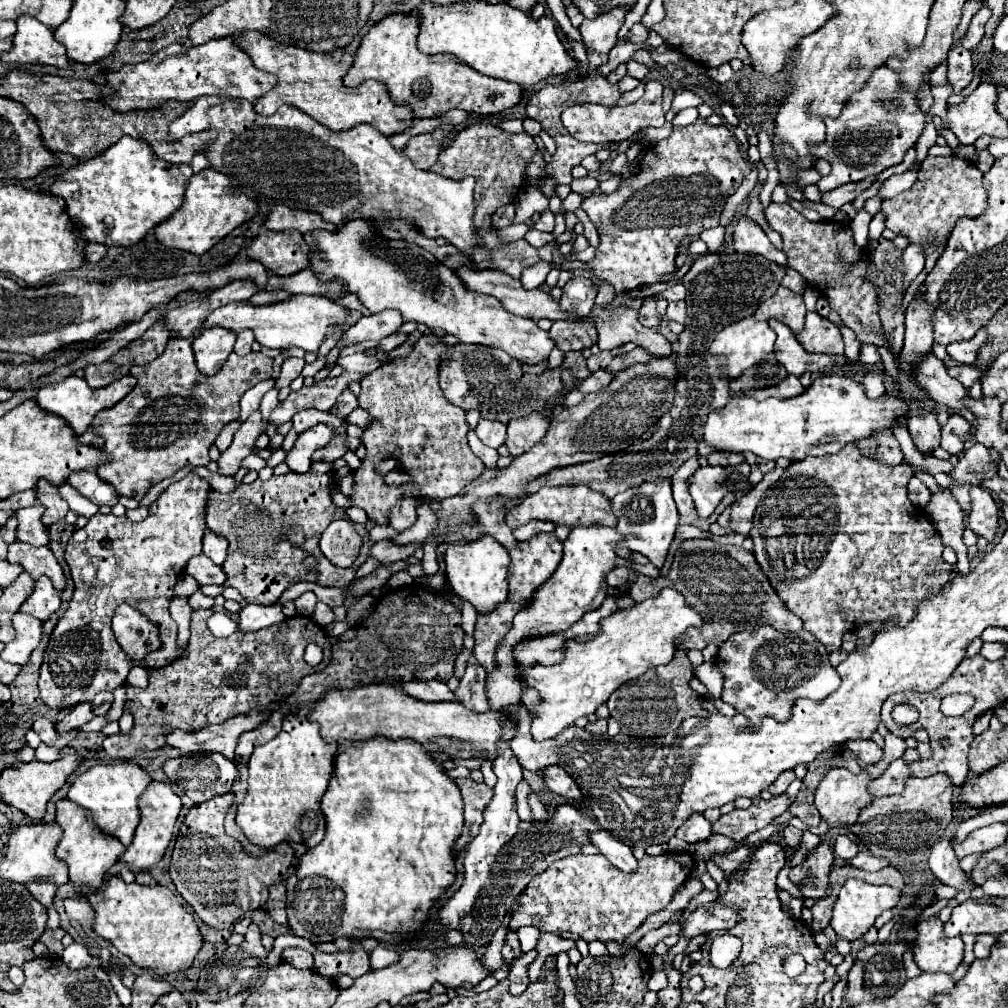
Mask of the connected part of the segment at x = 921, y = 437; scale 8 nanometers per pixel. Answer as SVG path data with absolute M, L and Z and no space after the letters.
M914 413L908 421L908 431L920 453L932 453L940 447L940 425L936 421L936 413Z

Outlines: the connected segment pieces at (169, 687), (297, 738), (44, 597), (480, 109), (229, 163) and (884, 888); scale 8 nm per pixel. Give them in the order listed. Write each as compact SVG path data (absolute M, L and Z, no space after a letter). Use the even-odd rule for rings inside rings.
M224 607L192 611L190 641L186 647L188 657L178 659L168 667L148 669L146 689L126 685L124 713L134 717L134 727L128 737L136 749L154 751L166 747L164 735L168 735L168 727L198 731L198 727L224 723L236 715L248 713L254 707L268 707L274 699L286 699L300 685L302 677L320 673L332 659L332 645L326 633L310 617L294 615L254 633L236 631L226 639L218 639L206 627L208 617L216 611L222 611L230 619L238 621L238 613L230 613ZM308 643L316 643L324 649L324 659L316 667L310 667L304 661L304 647ZM270 679L280 681L278 691L268 689Z
M294 713L284 717L282 731L276 735L276 739L258 747L248 761L248 795L238 805L236 823L244 831L250 843L260 845L264 849L274 847L282 841L304 843L306 847L316 847L324 839L326 823L320 811L320 799L326 793L328 781L334 771L334 755L336 755L336 743L322 741L320 727L316 727L316 723Z
M40 577L36 581L34 593L26 599L26 603L20 607L22 613L28 613L40 621L46 621L54 611L60 607L60 591L52 585L48 577Z
M398 13L398 15L388 15L378 25L374 25L364 35L354 55L354 63L348 75L344 77L344 85L358 87L368 79L382 81L388 87L392 101L396 105L410 105L410 109L418 119L436 117L450 109L462 109L478 115L494 115L520 103L522 99L520 85L482 75L448 53L440 55L420 53L416 47L416 37L420 33L418 23L420 15Z
M200 97L170 125L170 139L182 139L184 135L200 133L210 127L218 131L218 139L202 151L204 157L216 171L226 173L242 193L254 199L262 213L268 213L272 205L286 205L290 209L314 211L334 225L350 219L410 219L426 237L444 237L466 255L472 255L478 245L472 227L474 179L466 177L462 181L452 181L442 175L416 169L412 161L408 161L400 149L394 149L388 137L372 125L356 125L348 131L334 133L292 105L282 105L274 115L264 117L258 115L244 99L222 99L222 103L210 103L210 97Z
M848 879L844 887L840 889L838 901L834 905L834 915L832 915L832 929L836 931L838 937L846 941L856 941L862 939L864 933L868 933L870 927L874 927L874 921L880 917L882 911L894 909L900 899L900 891L888 885L870 885L860 879Z

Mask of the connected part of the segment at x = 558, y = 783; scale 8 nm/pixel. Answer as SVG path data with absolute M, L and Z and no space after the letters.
M546 767L542 771L542 777L544 777L544 785L550 791L554 791L554 793L570 799L570 801L582 799L582 793L580 793L578 785L572 781L572 777L562 767Z

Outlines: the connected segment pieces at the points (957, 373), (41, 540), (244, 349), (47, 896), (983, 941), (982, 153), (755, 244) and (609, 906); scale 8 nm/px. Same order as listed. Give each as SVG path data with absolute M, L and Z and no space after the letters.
M952 365L952 367L948 367L948 373L950 373L950 377L958 379L966 389L970 389L972 383L982 377L982 371L972 369L970 365Z
M36 501L32 507L20 509L16 513L16 517L18 517L18 541L30 543L34 547L42 547L42 545L50 543L48 527L40 521L42 513L44 513L44 505L40 501Z
M242 331L242 333L238 333L236 345L234 345L234 353L238 353L238 355L248 355L252 343L254 343L252 331Z
M36 881L36 883L28 883L26 885L30 889L30 893L34 895L34 899L38 899L44 907L48 907L54 899L54 893L56 893L56 885L54 883L48 883L48 881Z
M976 935L976 941L974 941L976 959L986 959L988 957L994 939L996 939L996 935Z
M987 149L985 150L977 150L976 153L976 167L980 169L982 173L986 173L990 170L994 163L994 158L988 152Z
M740 217L734 227L734 249L738 253L756 253L766 257L768 261L774 261L782 267L786 267L786 255L778 251L766 233L748 217Z
M668 853L668 855L644 855L638 863L638 871L636 873L624 873L620 869L616 869L614 865L610 865L610 861L604 855L574 855L574 857L566 857L560 859L556 863L552 863L544 873L536 875L526 889L520 893L518 897L518 907L512 913L510 919L510 929L518 931L520 927L538 927L540 931L550 931L550 933L576 933L580 939L584 939L586 943L590 941L614 941L624 945L624 941L640 927L640 923L644 923L644 919L652 913L662 911L674 891L688 879L692 869L692 857L688 853Z

